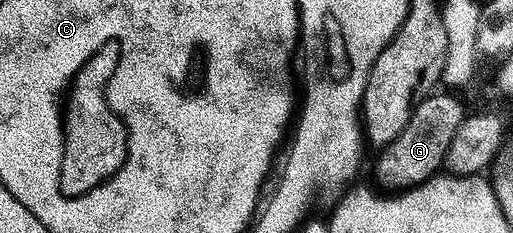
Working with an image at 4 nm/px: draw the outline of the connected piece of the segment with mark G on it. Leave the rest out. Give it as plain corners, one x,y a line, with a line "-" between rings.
431,93
415,107
410,114
408,125
396,141
392,141
381,152
378,159
378,179
385,190
390,193
409,191
421,183
435,178
446,167
448,149
452,149
452,140
456,137
456,129
464,125
468,108
457,99
457,94
438,95

